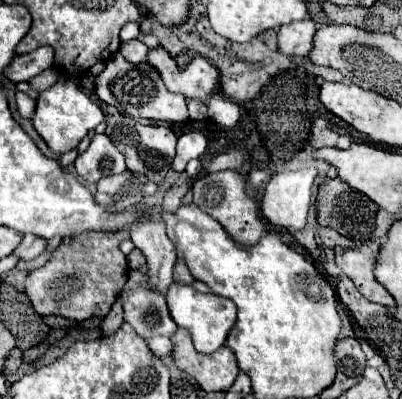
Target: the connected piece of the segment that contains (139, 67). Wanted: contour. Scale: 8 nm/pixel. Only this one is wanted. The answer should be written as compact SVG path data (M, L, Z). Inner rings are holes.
M116 52L112 58L108 58L104 72L100 76L96 76L96 92L106 104L110 104L130 116L136 116L136 118L148 118L148 120L158 120L158 122L166 122L166 124L180 124L180 122L188 120L186 98L182 94L168 92L164 88L160 74L148 62L132 64L132 62L124 60L120 56L120 52Z

